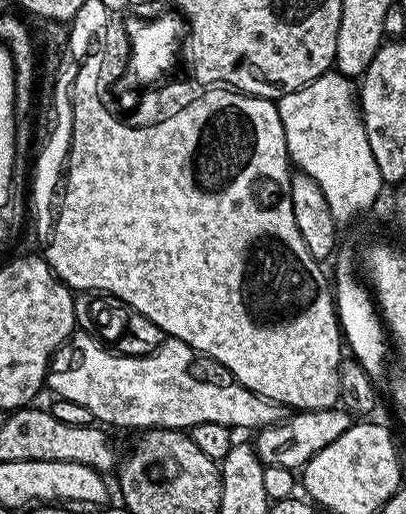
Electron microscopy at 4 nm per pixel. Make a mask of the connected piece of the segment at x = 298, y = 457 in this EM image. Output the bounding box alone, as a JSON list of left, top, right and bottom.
[254,405,354,472]

